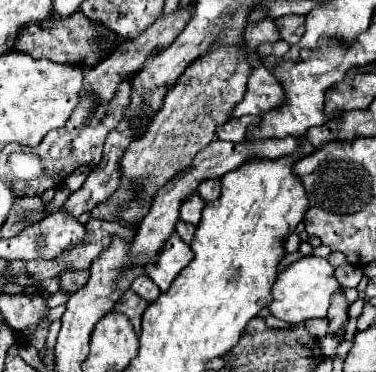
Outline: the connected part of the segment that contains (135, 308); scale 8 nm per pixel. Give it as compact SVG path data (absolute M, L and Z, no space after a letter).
M132 289L126 291L126 295L122 295L122 299L116 303L116 311L126 315L134 327L136 333L140 333L140 319L142 319L142 313L146 311L148 307L148 301L144 301L142 297L138 297Z

